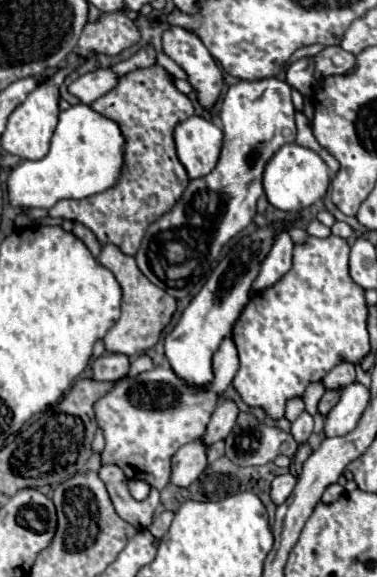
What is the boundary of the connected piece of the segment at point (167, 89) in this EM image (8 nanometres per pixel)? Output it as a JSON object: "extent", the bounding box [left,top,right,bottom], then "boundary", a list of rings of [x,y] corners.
{"extent":[49,65,193,255],"boundary":[[[151,65],[145,69],[135,69],[127,75],[123,75],[119,79],[119,83],[107,91],[107,95],[95,99],[95,103],[91,103],[91,109],[97,111],[99,115],[119,123],[119,129],[123,131],[123,169],[121,169],[121,177],[119,181],[97,195],[91,195],[87,199],[63,199],[59,203],[55,203],[55,207],[49,209],[51,217],[63,217],[63,219],[71,219],[71,221],[79,221],[85,227],[89,227],[101,245],[113,243],[117,245],[123,253],[127,255],[135,255],[135,251],[139,249],[139,243],[147,231],[147,227],[163,217],[167,211],[171,211],[171,207],[179,201],[179,195],[183,195],[187,183],[190,178],[185,171],[185,167],[181,165],[177,153],[175,153],[175,141],[173,141],[173,129],[177,123],[189,119],[193,115],[193,103],[175,89],[173,79],[169,77],[169,73],[161,67],[161,65]]]}

